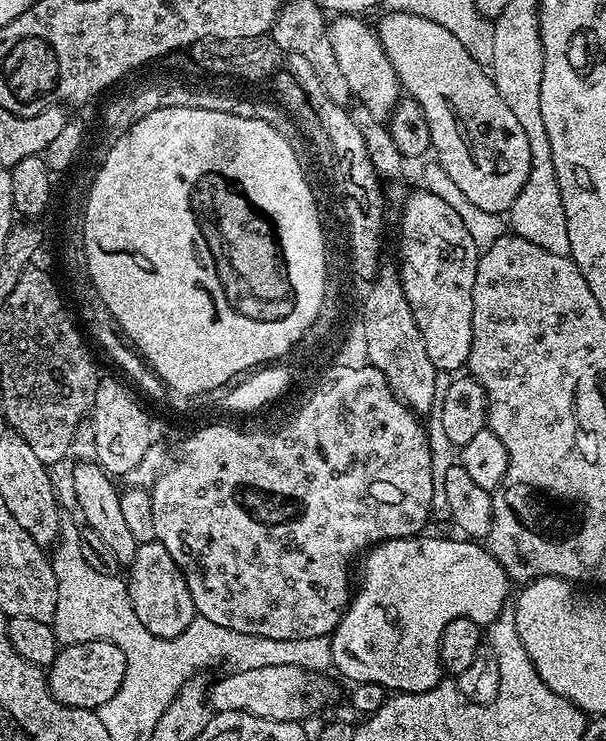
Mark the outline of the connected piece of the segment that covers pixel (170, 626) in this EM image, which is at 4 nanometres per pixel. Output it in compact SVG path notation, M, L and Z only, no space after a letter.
M156 539L139 545L129 572L132 573L127 573L126 587L134 614L138 614L138 622L142 622L142 626L146 626L146 630L158 638L174 638L182 634L197 616L196 607L194 598L190 598L190 586L186 586L186 578L174 558L170 558L166 546L159 544Z

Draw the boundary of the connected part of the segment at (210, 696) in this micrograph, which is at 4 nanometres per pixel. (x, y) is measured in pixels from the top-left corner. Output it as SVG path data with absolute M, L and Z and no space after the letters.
M260 666L258 670L229 671L207 691L206 700L213 713L245 712L274 722L303 721L304 712L320 708L336 688L324 674L307 672L298 666Z

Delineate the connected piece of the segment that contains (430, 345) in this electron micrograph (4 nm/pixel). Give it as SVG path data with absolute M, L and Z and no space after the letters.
M425 190L412 192L408 196L408 201L404 204L404 209L400 212L400 268L398 267L398 275L400 284L404 287L406 294L406 302L410 302L410 310L414 314L414 322L418 322L418 330L422 334L422 342L426 342L426 354L430 356L430 362L434 362L437 373L452 372L448 374L456 374L467 365L470 358L470 342L472 341L472 315L474 314L474 298L472 291L474 290L474 274L476 273L476 262L478 259L478 249L474 244L474 240L470 238L470 233L466 230L465 223L462 222L456 211L444 202L437 195Z

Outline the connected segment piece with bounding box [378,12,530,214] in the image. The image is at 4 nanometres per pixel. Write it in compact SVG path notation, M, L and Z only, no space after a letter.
M384 12L381 17L378 27L380 45L386 58L390 58L390 66L394 66L401 89L416 100L426 114L432 139L431 151L442 170L480 210L507 213L514 198L522 194L526 178L530 178L530 141L526 139L526 130L522 130L518 118L514 118L514 110L502 102L485 65L474 62L450 30L413 12Z

